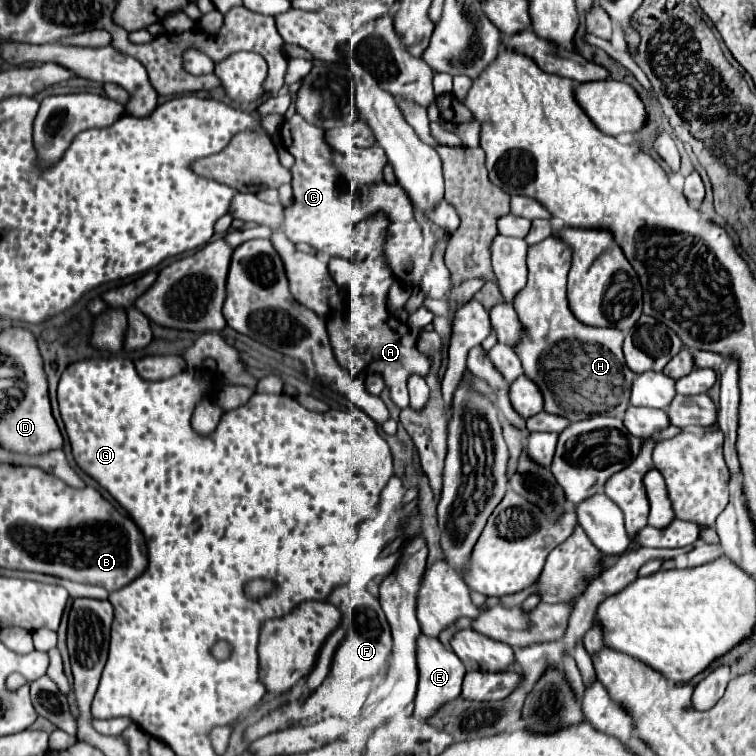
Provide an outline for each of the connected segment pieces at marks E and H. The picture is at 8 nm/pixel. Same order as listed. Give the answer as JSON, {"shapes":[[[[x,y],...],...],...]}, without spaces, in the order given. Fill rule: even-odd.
{"shapes":[[[[429,635],[417,637],[417,667],[419,667],[419,687],[415,697],[415,717],[427,719],[427,715],[433,715],[433,711],[437,711],[441,703],[447,703],[449,699],[455,699],[461,693],[461,683],[467,669],[451,647],[443,645],[437,637]]],[[[553,235],[533,247],[527,253],[528,279],[527,285],[516,295],[513,307],[522,324],[520,342],[514,350],[523,363],[525,375],[539,387],[545,411],[565,417],[567,421],[583,421],[593,415],[615,415],[615,409],[621,405],[621,415],[629,407],[629,387],[633,383],[635,373],[631,373],[623,359],[623,333],[619,329],[597,329],[579,323],[567,305],[565,285],[567,273],[571,267],[571,251],[565,243],[555,239]]]]}

